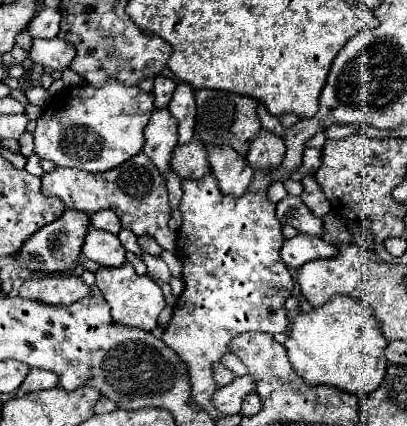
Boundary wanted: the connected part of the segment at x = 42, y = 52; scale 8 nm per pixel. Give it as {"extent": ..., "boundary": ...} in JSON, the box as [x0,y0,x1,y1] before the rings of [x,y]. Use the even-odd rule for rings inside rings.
{"extent":[29,38,75,72],"boundary":[[[35,38],[29,50],[29,58],[33,60],[33,64],[41,64],[45,70],[59,70],[59,72],[69,68],[73,56],[75,56],[73,46],[59,38],[51,40]]]}

